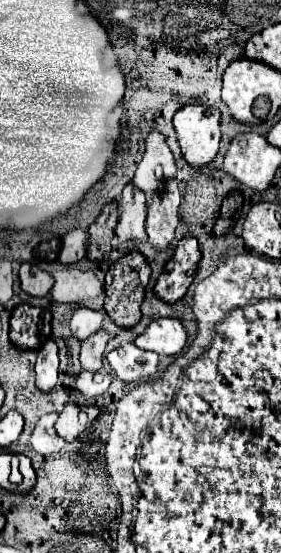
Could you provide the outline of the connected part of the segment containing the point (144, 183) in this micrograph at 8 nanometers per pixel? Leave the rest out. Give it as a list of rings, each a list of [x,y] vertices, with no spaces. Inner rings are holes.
[[[153,131],[145,141],[145,153],[135,171],[133,185],[143,193],[157,193],[163,191],[165,183],[173,177],[177,177],[173,153],[169,151],[165,137]]]

